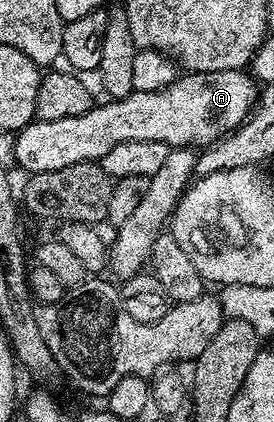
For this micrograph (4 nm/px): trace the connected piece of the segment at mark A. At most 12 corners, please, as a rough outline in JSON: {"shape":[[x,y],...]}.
{"shape":[[185,72],[16,133],[29,174],[118,143],[207,147],[247,121],[251,72]]}

